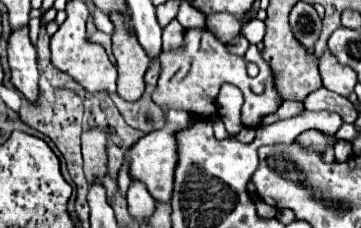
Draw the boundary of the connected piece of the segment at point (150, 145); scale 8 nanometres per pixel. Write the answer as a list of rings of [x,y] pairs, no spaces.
[[[170,109],[167,111],[167,124],[161,130],[153,130],[145,134],[131,150],[127,152],[129,158],[129,174],[133,180],[139,180],[147,186],[147,190],[153,194],[157,202],[169,202],[171,190],[173,190],[173,170],[177,164],[177,144],[175,144],[175,132],[181,128],[191,126],[191,116],[185,110]]]

